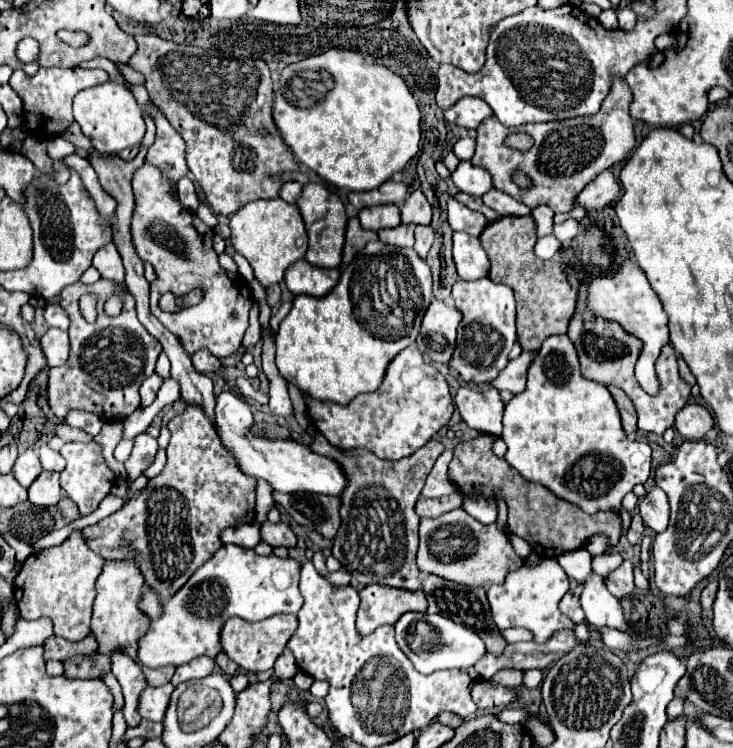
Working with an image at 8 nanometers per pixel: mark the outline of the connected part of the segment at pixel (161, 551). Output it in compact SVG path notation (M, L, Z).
M187 405L185 411L175 415L167 427L171 431L171 441L167 445L165 469L153 477L143 491L135 493L117 513L83 529L87 545L103 559L121 557L123 553L129 553L129 557L139 555L145 583L153 585L153 589L157 589L165 601L169 601L189 581L189 577L215 555L215 551L221 547L219 533L223 529L255 520L257 489L257 479L241 473L233 457L225 453L225 447L217 439L213 421L205 415L201 405Z

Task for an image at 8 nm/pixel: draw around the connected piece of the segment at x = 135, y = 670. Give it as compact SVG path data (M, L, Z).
M115 651L111 655L111 671L123 689L123 697L125 697L123 713L125 713L127 725L137 727L141 721L141 715L137 711L139 695L147 687L147 679L145 679L141 667L129 655L119 653L119 651Z

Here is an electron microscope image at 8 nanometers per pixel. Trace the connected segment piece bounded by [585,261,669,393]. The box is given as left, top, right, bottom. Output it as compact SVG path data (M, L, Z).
M625 261L619 269L613 271L611 277L599 277L597 273L593 273L585 279L585 283L589 283L589 297L587 297L589 309L605 317L607 321L617 321L619 325L623 325L627 333L643 341L641 363L637 363L635 375L647 393L657 393L659 381L655 377L655 359L659 357L661 347L669 343L669 327L663 305L655 295L655 291L651 289L645 273L639 267L635 267L631 261Z

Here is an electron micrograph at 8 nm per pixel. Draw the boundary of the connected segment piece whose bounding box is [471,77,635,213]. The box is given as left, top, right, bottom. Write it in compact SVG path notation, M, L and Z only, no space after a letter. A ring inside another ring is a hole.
M613 77L611 91L601 105L601 111L587 117L573 117L565 121L549 123L529 123L519 129L509 129L499 123L497 117L485 119L477 127L477 151L473 163L489 169L493 175L493 185L509 193L519 203L535 209L539 205L549 205L555 213L569 213L575 207L577 195L593 181L601 171L621 163L635 147L633 119L629 117L631 89L623 77ZM513 131L529 133L535 139L535 145L527 151L517 151L505 145L505 137ZM513 171L525 171L533 179L531 189L519 189L511 181Z

